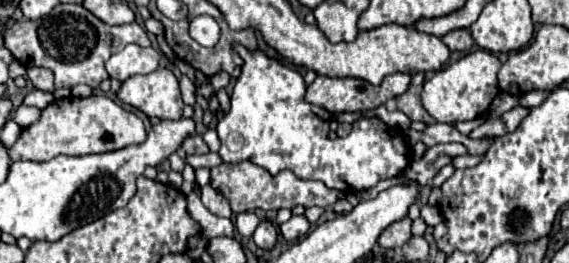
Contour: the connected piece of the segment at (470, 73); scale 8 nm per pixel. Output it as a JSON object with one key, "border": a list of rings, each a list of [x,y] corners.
{"border":[[[476,50],[466,56],[462,56],[458,62],[448,64],[446,68],[438,70],[426,84],[422,92],[422,104],[426,112],[436,122],[448,122],[456,124],[462,120],[474,120],[478,116],[484,116],[490,110],[492,100],[500,94],[498,90],[498,74],[500,60],[488,52],[488,50]]]}

